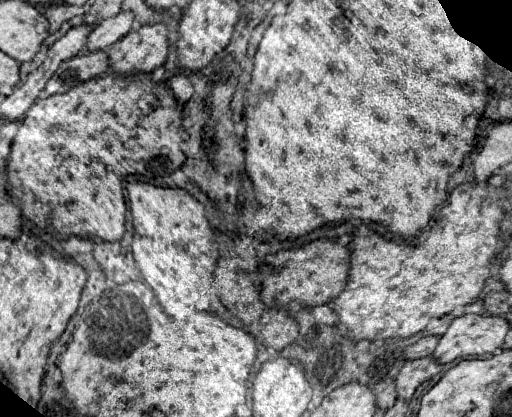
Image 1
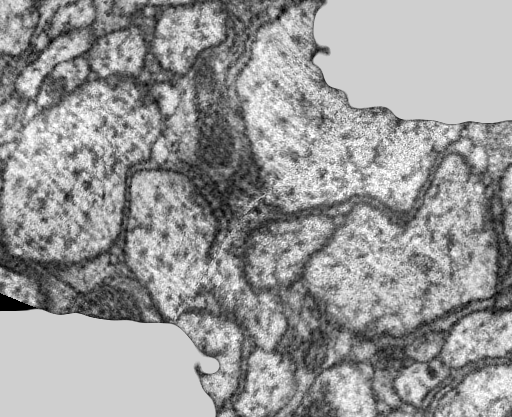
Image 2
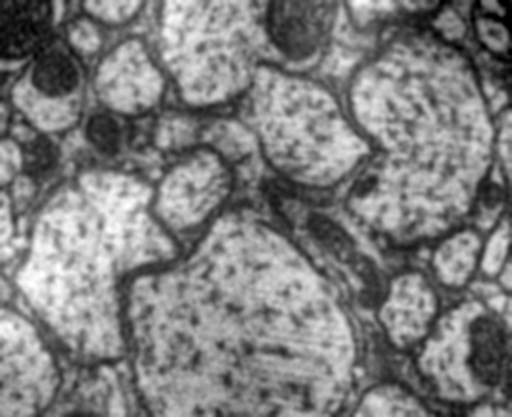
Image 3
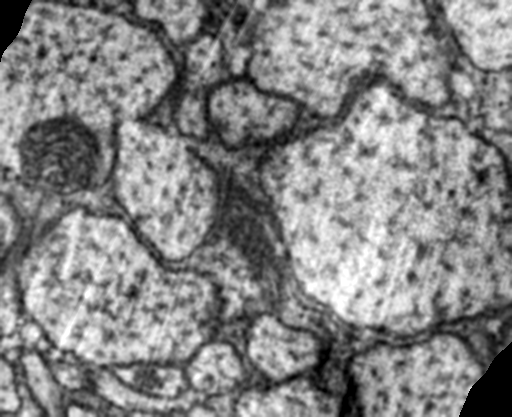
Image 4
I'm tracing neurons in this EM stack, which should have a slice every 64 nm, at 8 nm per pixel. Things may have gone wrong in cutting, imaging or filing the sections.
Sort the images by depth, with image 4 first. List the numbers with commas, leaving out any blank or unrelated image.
4, 2, 3, 1

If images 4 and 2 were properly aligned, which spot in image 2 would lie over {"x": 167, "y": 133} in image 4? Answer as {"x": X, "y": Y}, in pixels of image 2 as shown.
{"x": 197, "y": 287}

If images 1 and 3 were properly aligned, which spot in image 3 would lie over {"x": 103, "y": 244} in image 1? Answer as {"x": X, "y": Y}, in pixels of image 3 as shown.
{"x": 358, "y": 76}

